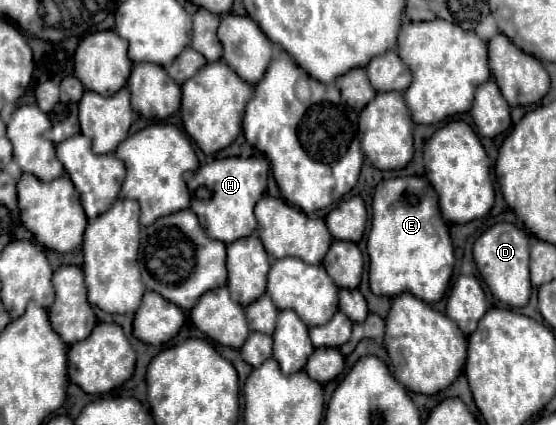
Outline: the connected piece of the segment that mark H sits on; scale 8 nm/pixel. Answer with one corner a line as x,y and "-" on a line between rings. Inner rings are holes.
255,155
249,159
243,157
225,157
215,159
211,163
201,165
189,179
189,193
191,193
191,209
197,213
201,227
213,239
233,243
243,235
251,235
257,227
253,207
263,197
267,187
269,163
263,155

